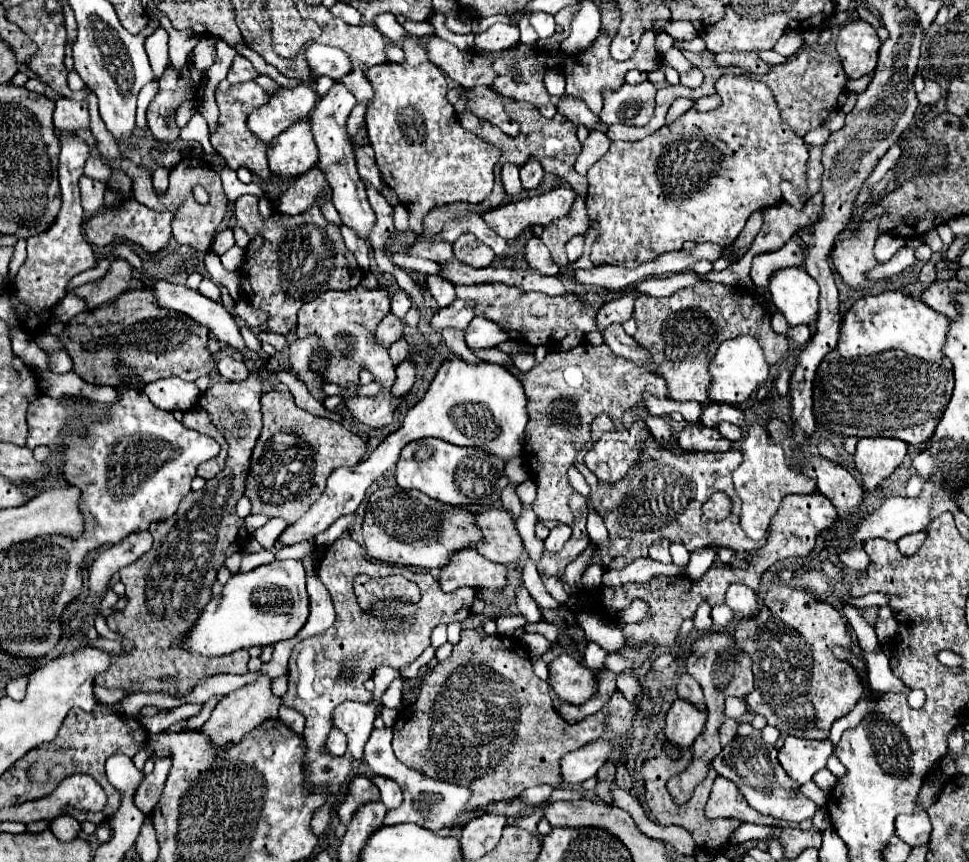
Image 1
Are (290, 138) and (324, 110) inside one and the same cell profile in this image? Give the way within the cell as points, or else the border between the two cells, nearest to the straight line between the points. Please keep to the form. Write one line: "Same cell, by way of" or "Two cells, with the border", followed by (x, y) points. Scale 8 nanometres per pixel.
Two cells, with the border (307, 119), (308, 124), (311, 126), (311, 131), (315, 143), (317, 144), (317, 165)

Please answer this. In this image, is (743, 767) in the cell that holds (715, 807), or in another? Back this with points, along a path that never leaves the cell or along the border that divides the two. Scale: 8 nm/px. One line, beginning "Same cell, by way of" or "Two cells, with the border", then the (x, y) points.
Two cells, with the border (718, 776), (723, 776), (725, 779), (732, 781), (743, 794), (744, 800), (747, 800), (747, 803), (753, 809), (756, 809), (763, 815), (775, 817)

